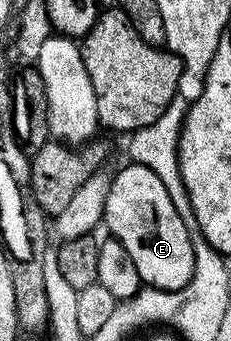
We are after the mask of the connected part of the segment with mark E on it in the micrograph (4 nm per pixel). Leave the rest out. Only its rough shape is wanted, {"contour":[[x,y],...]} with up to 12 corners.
{"contour":[[128,164],[113,174],[104,229],[142,283],[182,290],[192,235],[163,181]]}

